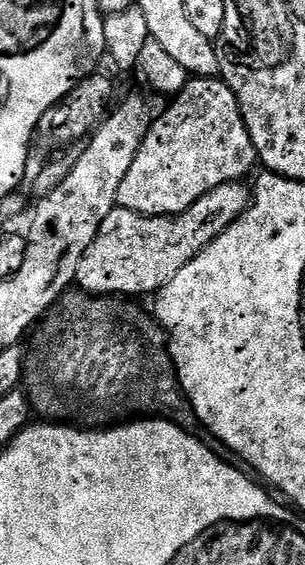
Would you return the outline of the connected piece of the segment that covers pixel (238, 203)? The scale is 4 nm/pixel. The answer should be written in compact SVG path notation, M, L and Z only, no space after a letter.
M248 182L224 183L215 189L211 189L195 205L191 205L183 213L178 215L140 215L126 207L116 206L111 213L107 213L105 220L99 225L99 233L95 241L83 253L83 261L79 261L77 270L76 286L80 290L94 297L137 297L133 295L149 295L166 287L193 258L211 241L215 241L234 223L238 217L248 209L251 202L251 187Z

